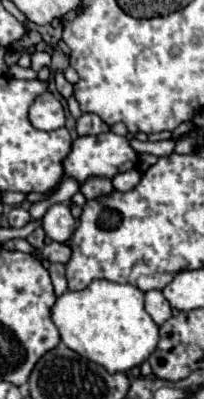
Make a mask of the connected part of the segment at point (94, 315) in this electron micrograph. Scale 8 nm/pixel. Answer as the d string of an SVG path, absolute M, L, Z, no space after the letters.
M96 279L82 291L64 291L52 305L52 321L58 327L60 341L68 349L80 353L80 357L102 365L108 373L128 371L144 363L158 343L158 325L144 311L144 293L140 293L140 289L134 285L120 285L106 279Z

